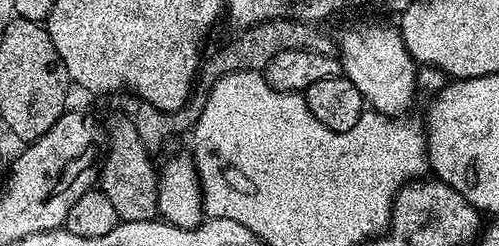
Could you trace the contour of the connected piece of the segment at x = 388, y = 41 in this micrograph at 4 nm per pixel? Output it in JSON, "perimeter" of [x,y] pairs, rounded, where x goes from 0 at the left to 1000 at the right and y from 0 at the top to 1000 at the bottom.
{"perimeter":[[[731,89],[725,106],[699,106],[679,150],[683,301],[729,390],[733,419],[760,463],[780,480],[818,467],[820,427],[836,382],[838,256],[816,211],[808,146],[794,102]]]}

